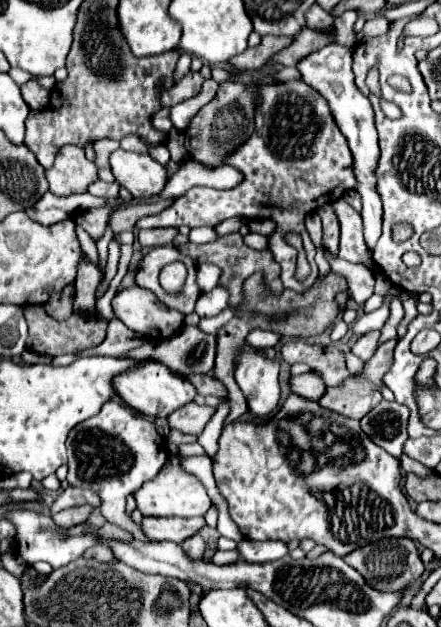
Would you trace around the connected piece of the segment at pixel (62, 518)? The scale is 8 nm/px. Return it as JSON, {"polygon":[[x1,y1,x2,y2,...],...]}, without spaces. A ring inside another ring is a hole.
{"polygon":[[74,506,74,508,66,508,62,512,56,514,54,522,58,522,58,526,66,526,66,528,72,528,72,526,78,526,78,524,86,524,90,514,94,512,94,506]]}

